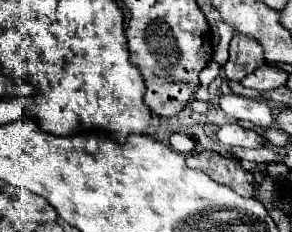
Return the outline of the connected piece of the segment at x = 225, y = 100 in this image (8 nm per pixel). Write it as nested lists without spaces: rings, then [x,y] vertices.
[[[225,93],[219,97],[219,107],[237,121],[247,121],[253,123],[255,127],[271,127],[275,125],[275,117],[269,109],[269,105],[261,99],[247,99],[241,95],[233,95],[233,93]]]

